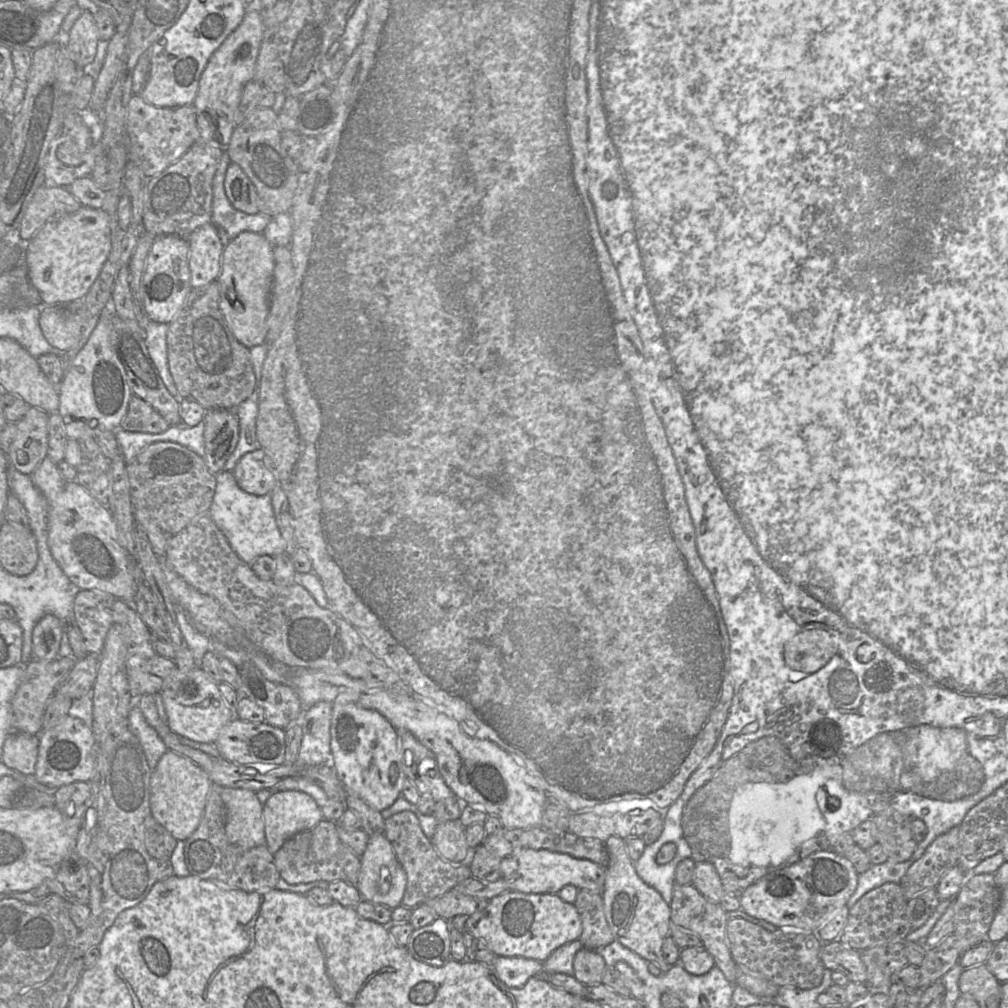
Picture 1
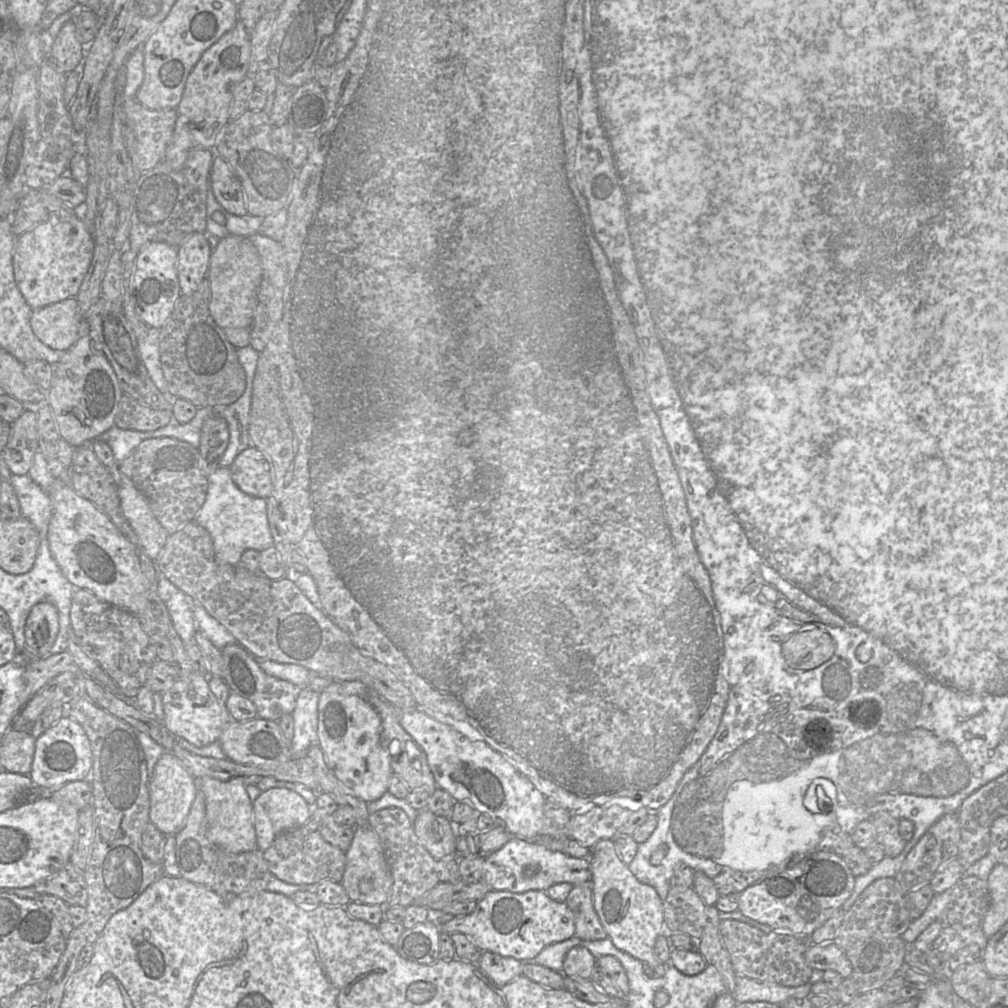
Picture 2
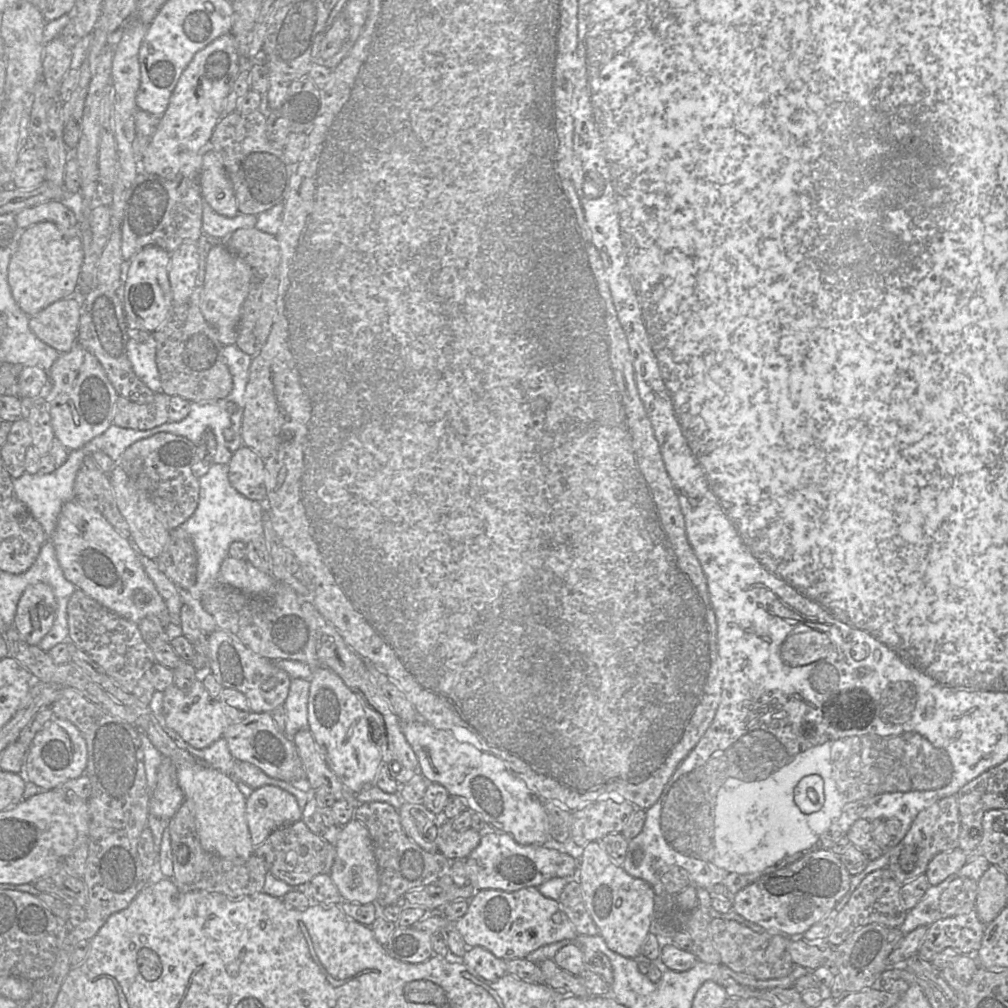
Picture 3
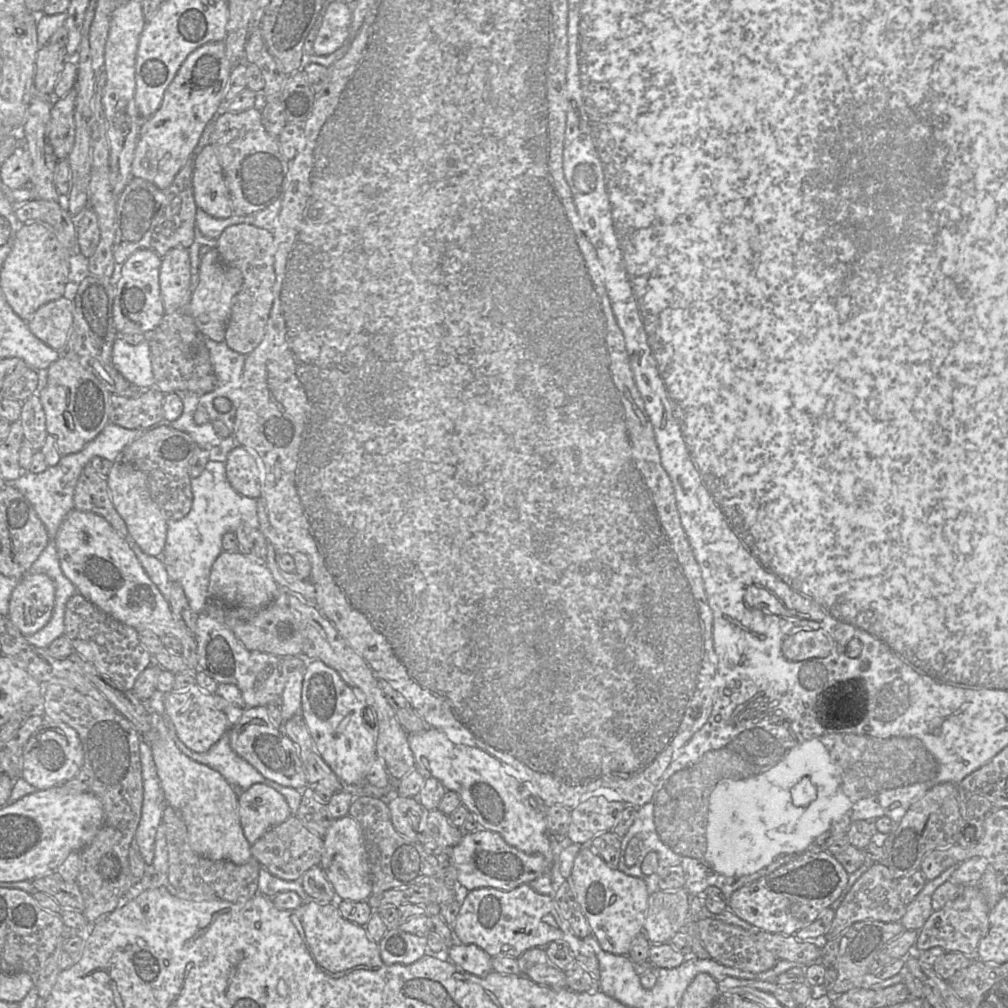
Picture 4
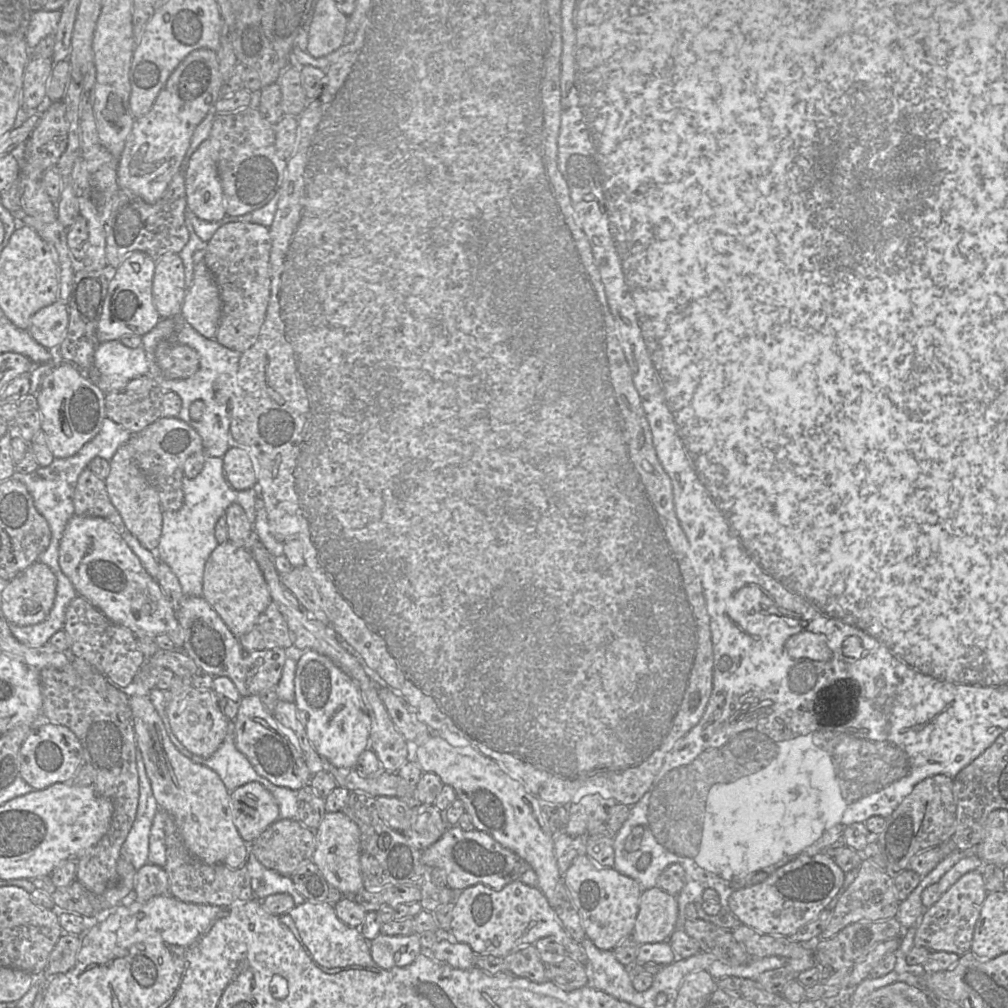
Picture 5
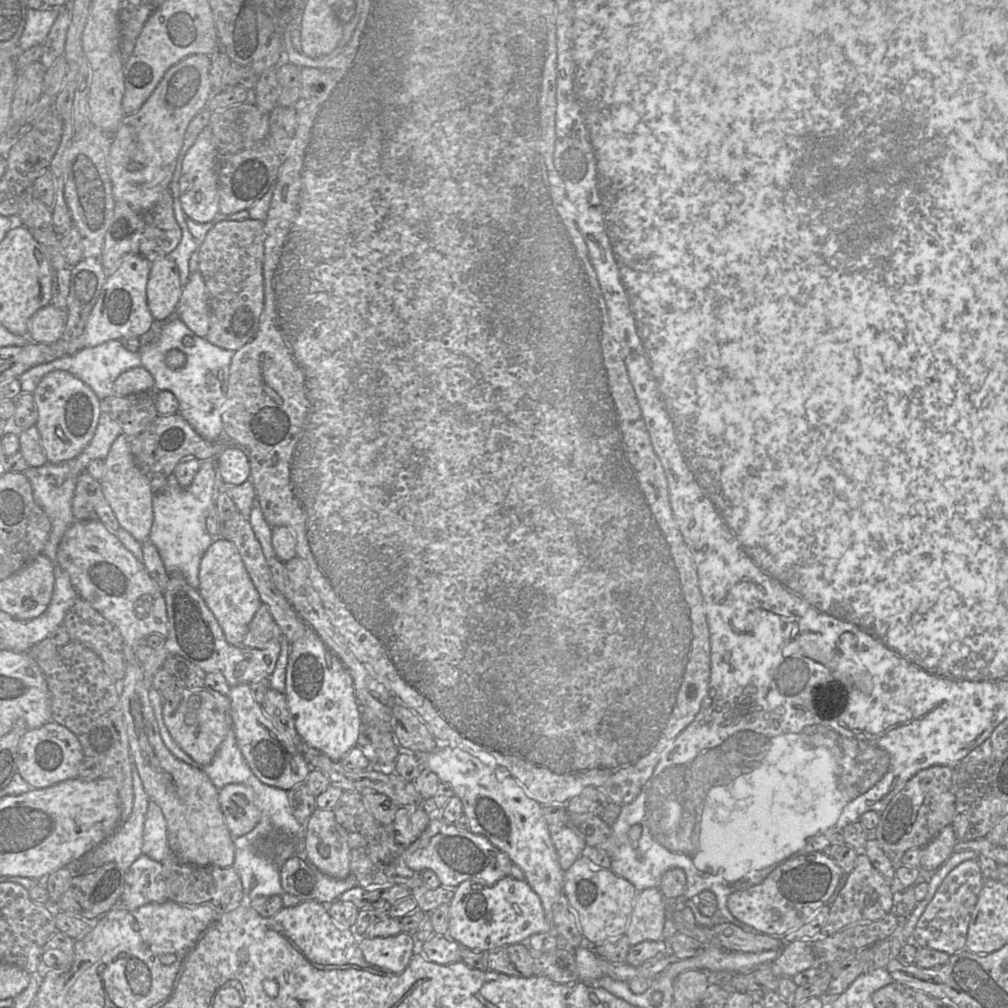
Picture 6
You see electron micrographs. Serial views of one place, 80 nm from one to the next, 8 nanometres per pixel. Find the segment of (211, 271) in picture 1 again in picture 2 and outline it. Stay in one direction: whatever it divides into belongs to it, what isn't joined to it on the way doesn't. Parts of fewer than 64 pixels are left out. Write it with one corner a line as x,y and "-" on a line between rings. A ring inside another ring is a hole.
204,233
186,237
178,247
177,275
181,296
192,294
206,279
211,251

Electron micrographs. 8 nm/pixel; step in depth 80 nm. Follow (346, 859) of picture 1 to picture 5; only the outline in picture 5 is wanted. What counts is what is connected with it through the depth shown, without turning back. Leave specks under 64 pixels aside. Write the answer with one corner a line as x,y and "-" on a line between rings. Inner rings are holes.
295,819
278,820
252,843
251,852
266,868
291,877
299,865
311,860
315,832

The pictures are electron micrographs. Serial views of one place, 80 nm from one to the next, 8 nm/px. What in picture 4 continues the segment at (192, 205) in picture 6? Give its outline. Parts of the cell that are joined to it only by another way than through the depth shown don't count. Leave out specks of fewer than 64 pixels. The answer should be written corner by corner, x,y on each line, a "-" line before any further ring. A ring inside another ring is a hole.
207,144
195,156
192,182
199,209
218,219
233,215
223,170
211,144

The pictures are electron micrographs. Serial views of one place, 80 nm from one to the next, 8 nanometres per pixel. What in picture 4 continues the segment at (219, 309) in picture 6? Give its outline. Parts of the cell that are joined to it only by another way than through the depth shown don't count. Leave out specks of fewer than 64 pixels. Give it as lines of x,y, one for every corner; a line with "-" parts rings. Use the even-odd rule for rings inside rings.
253,224
227,227
217,238
216,250
222,263
240,270
243,283
233,297
224,343
233,351
247,355
262,341
273,304
275,284
274,238
271,231

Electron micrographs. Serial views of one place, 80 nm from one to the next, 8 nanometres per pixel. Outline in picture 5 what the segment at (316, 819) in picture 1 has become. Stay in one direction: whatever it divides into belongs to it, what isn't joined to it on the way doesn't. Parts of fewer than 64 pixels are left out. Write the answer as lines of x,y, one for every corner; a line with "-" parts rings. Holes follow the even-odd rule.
250,782
230,793
232,819
246,843
252,843
263,831
279,820
274,796
257,782

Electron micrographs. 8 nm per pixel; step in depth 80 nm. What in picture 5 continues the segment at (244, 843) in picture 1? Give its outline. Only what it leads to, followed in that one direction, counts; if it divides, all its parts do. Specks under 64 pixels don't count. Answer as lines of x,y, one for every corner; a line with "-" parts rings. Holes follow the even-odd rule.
133,695
128,700
132,713
132,724
138,749
150,780
153,795
160,809
164,809
174,819
188,851
207,864
221,864
231,869
245,866
251,845
239,834
232,819
230,792
219,775
212,769
193,762
184,756
171,742
164,724
150,701
149,695

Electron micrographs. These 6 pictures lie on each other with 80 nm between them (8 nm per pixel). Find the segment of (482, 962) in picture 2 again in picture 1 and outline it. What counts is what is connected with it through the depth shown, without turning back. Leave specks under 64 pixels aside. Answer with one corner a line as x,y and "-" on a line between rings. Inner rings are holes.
497,956
491,967
497,978
506,986
522,987
531,978
544,974
542,963
523,957

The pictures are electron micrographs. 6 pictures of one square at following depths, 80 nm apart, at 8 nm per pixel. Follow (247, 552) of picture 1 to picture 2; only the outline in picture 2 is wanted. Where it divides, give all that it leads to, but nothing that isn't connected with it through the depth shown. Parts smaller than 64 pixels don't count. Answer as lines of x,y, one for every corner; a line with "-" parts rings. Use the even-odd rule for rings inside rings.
219,466
207,478
207,496
193,521
209,532
217,560
225,564
238,565
245,550
252,549
260,552
273,547
266,499
242,492
232,481
227,467

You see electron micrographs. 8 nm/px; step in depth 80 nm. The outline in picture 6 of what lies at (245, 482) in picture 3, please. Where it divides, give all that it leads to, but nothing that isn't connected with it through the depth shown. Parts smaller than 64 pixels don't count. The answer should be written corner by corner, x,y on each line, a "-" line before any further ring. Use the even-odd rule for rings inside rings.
225,446
214,460
224,485
237,486
250,479
249,459
235,446

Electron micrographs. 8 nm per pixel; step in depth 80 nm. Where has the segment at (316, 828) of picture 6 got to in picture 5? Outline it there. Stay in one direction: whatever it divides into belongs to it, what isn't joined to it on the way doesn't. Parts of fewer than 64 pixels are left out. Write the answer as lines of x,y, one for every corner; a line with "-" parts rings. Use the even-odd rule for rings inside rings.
342,812
326,813
315,832
315,850
311,860
326,881
344,896
354,896
364,889
360,867
360,830
355,822

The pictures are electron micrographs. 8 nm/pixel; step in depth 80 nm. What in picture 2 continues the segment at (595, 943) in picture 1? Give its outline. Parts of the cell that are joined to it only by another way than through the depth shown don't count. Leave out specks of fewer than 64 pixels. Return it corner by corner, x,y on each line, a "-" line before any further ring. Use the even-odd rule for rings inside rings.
574,885
565,903
574,916
576,937
587,941
602,940
607,937
607,933
594,909
590,886

